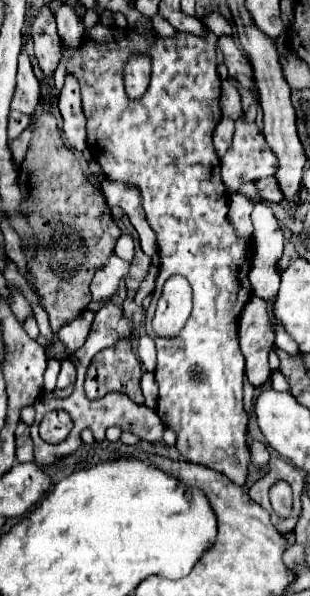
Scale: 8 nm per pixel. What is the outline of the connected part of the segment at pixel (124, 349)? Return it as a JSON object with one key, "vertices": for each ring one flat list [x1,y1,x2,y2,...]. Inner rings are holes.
{"vertices":[[121,341,111,349,101,351,89,365,87,397,99,399,105,393,119,391,131,401,143,403,141,395,141,363,131,351,131,345]]}

